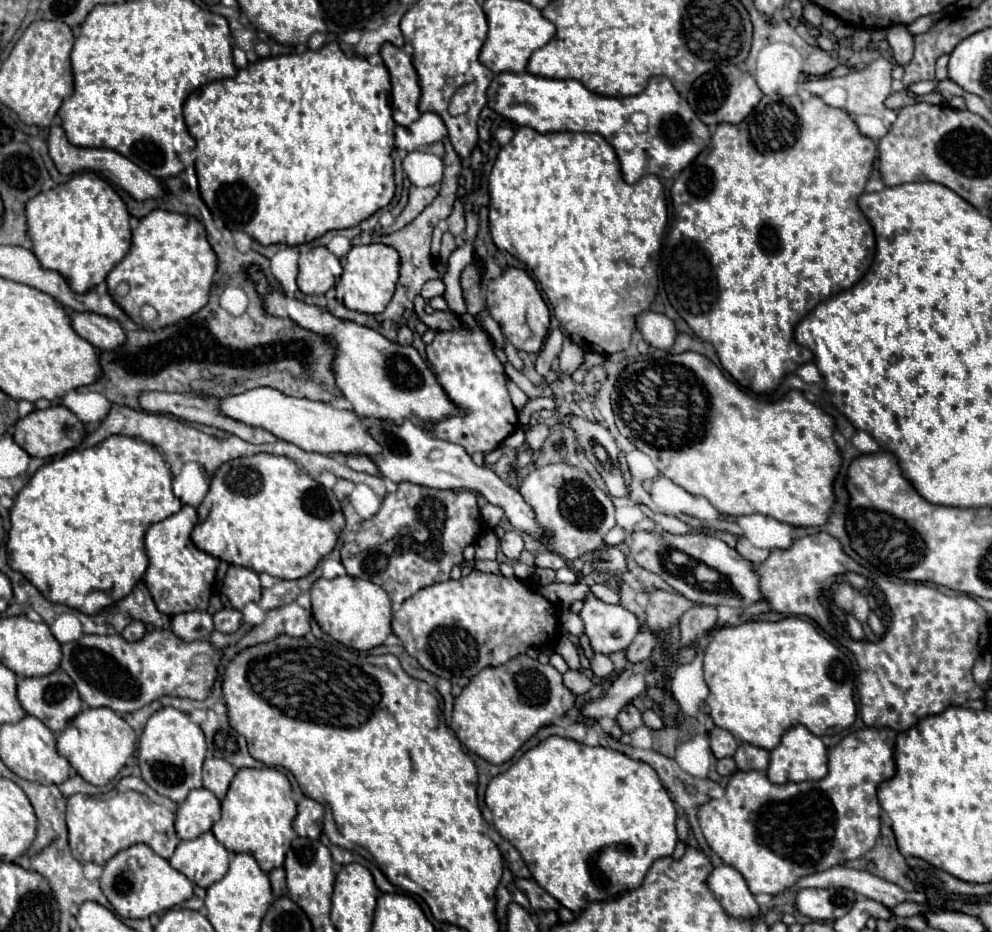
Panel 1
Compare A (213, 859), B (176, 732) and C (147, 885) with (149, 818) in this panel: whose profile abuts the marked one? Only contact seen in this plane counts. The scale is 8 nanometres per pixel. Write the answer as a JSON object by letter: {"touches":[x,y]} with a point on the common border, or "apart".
{"A":{"touches":[174,851]},"B":{"touches":[157,791]},"C":{"touches":[139,843]}}

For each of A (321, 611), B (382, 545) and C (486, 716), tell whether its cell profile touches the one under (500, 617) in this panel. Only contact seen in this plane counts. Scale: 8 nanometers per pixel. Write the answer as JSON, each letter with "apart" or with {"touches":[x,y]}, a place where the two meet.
{"A":{"touches":[390,620]},"B":{"touches":[420,589]},"C":{"touches":[497,665]}}

